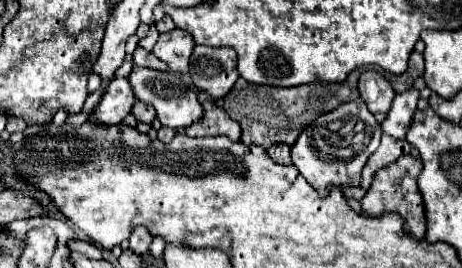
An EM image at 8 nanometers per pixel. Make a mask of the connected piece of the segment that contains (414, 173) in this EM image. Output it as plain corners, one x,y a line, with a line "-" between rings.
405,154
401,158
397,158
393,164
381,168
375,174
375,180
371,184
371,188
367,190
365,198
361,200
363,212
369,216
383,216
385,212
397,212
401,214
401,218
405,220
405,228
409,228
415,238
423,238
425,236
425,214
423,214
423,200
421,200
421,192
417,188
417,176
421,174
423,162
413,158
411,154

